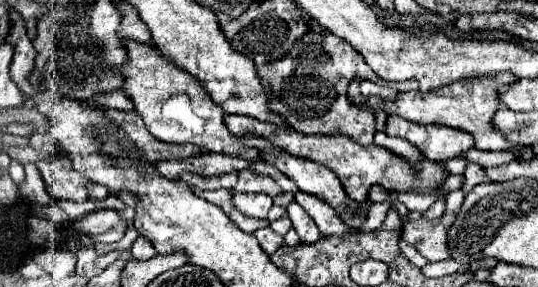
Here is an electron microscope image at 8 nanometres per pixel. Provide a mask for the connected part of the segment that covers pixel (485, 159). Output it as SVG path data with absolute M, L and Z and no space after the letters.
M476 147L470 149L466 153L466 159L470 159L472 163L478 163L482 167L496 167L496 165L504 165L504 163L510 163L516 155L514 153L506 153L506 151L500 151L500 153L486 153L486 151L478 151Z

